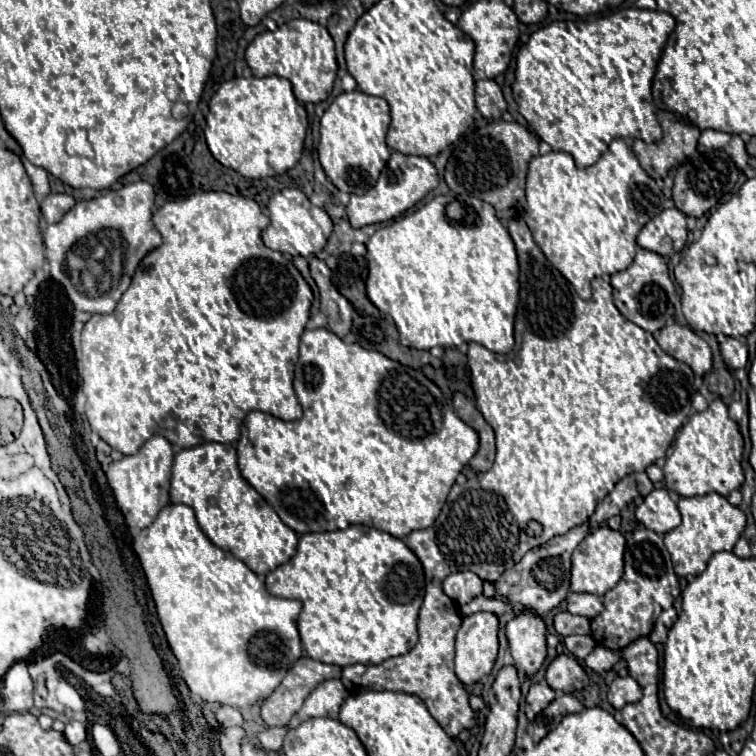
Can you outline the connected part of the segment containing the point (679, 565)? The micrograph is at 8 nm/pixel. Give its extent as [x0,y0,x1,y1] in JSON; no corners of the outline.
[664,492,746,578]

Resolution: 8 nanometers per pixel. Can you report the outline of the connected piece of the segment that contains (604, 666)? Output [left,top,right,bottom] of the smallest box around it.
[584,646,620,672]

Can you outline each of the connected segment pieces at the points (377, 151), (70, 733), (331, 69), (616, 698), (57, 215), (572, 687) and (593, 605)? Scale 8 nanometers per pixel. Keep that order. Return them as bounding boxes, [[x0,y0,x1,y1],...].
[[318,90,390,194],[64,720,86,746],[246,18,336,104],[608,676,642,710],[42,194,74,224],[546,654,588,694],[566,592,604,618]]

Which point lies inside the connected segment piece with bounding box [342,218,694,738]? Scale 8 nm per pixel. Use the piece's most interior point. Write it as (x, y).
(586, 397)

